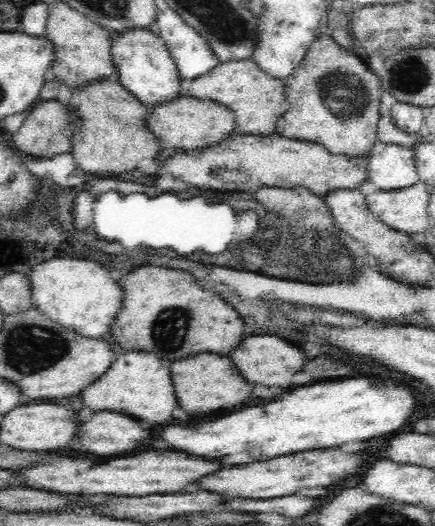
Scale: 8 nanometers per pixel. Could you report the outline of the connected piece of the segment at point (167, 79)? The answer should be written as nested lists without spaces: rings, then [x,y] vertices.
[[[125,27],[121,31],[110,31],[110,59],[117,68],[116,80],[130,95],[135,96],[147,110],[161,101],[180,96],[181,77],[163,38],[145,27]]]

